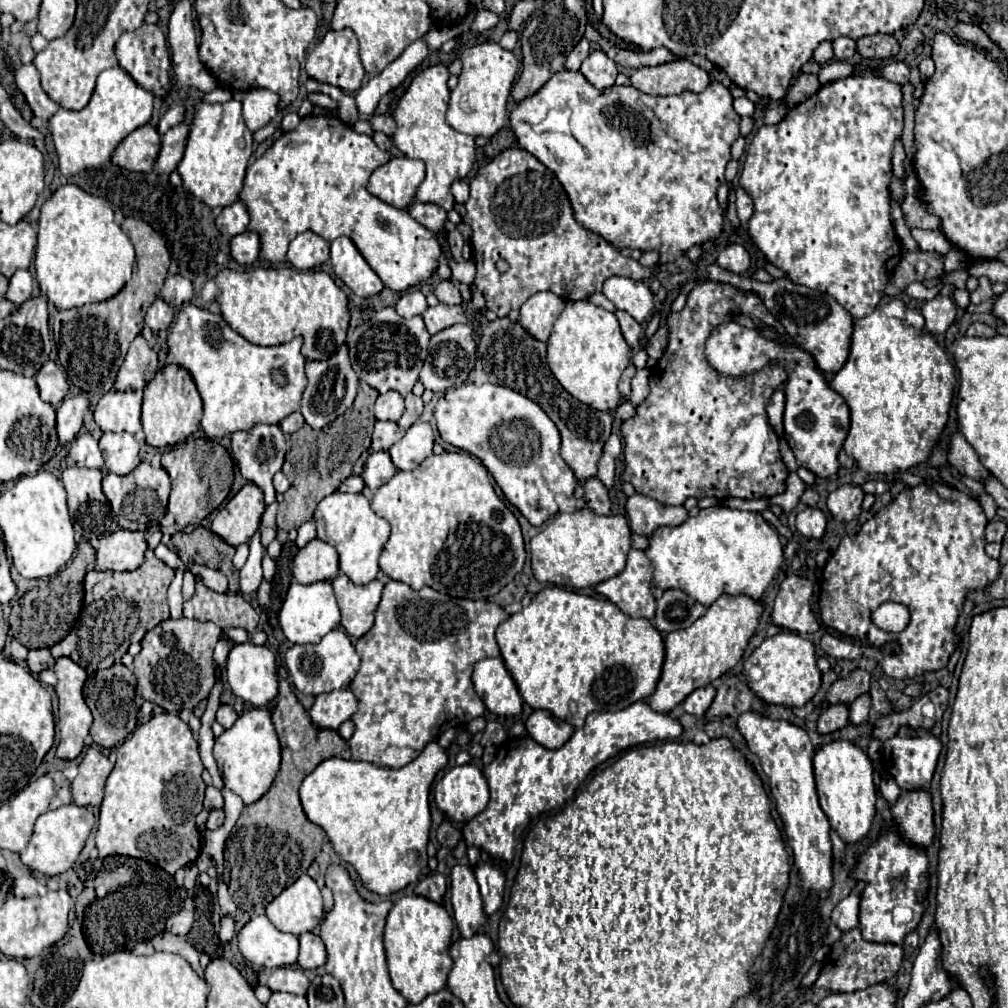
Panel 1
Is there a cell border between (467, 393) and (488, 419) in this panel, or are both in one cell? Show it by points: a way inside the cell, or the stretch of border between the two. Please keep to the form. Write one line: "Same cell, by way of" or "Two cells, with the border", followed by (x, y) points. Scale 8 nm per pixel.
Same cell, by way of (486, 401)

